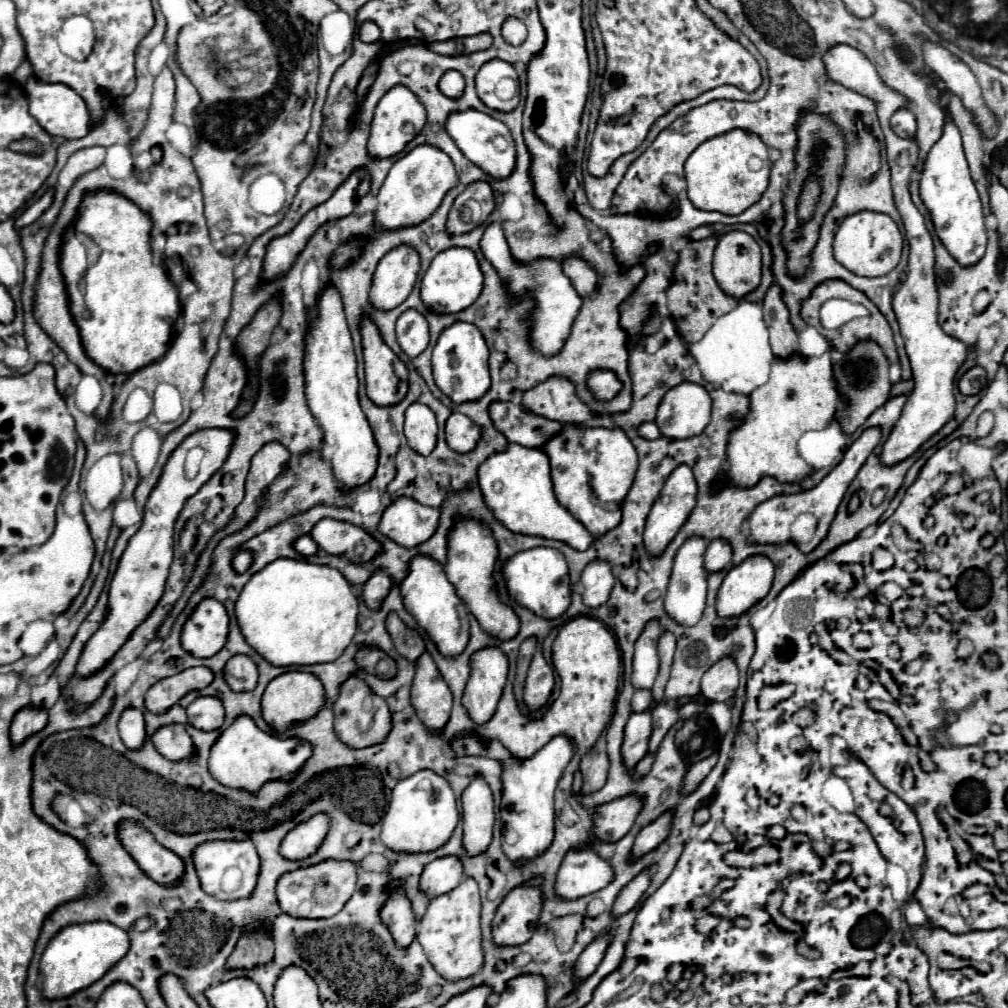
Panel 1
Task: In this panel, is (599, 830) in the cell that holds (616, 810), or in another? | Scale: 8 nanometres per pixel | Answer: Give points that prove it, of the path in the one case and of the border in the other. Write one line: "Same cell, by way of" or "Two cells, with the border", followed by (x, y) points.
Same cell, by way of (609, 818)

